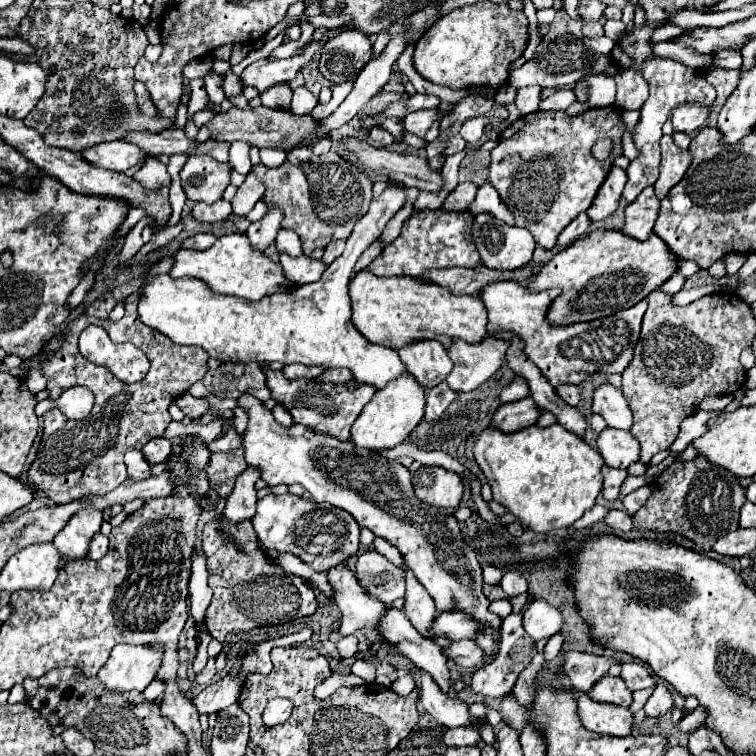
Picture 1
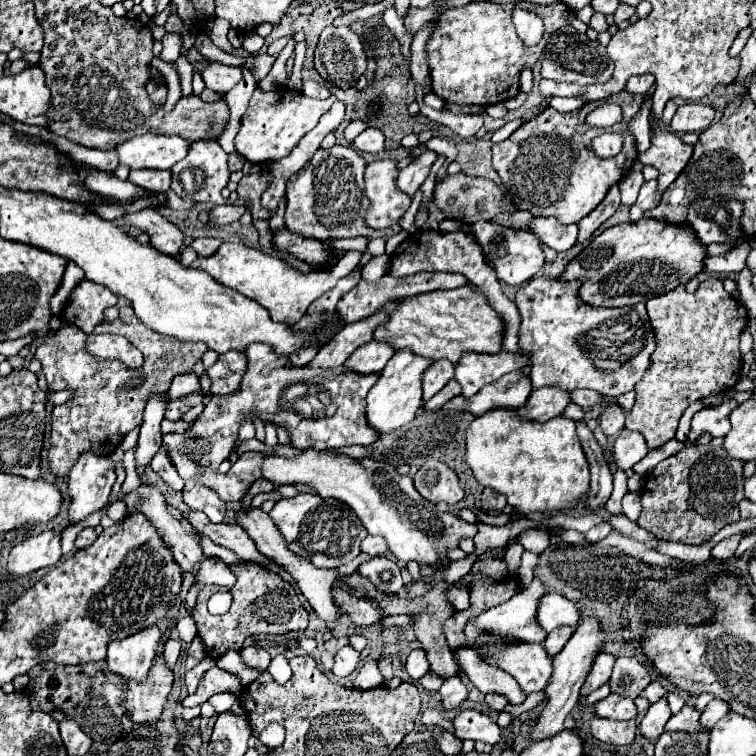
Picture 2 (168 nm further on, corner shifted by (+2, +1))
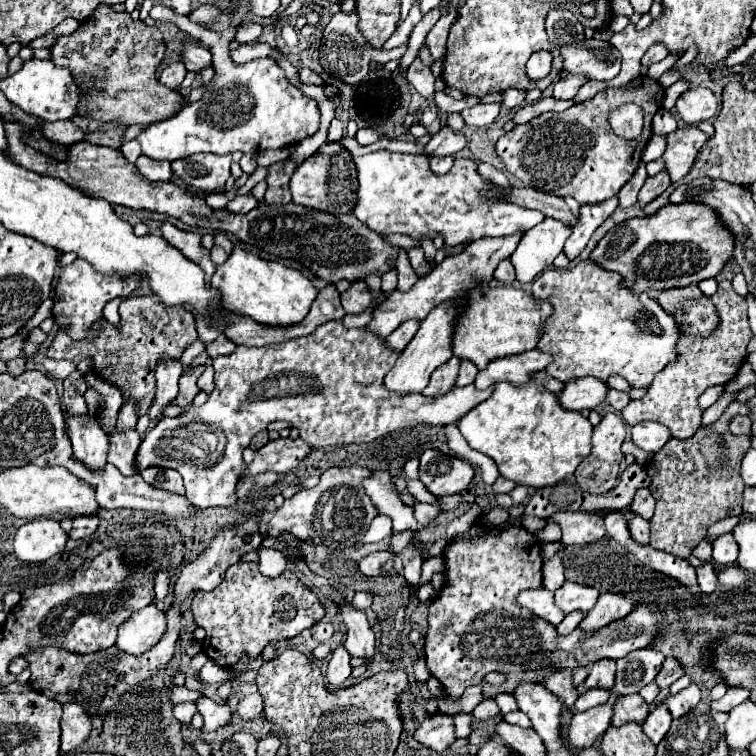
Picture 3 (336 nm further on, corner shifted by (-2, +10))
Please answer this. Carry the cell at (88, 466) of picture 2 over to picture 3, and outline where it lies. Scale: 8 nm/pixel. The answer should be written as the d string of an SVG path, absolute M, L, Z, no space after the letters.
M68 416L68 438L74 456L92 472L104 470L108 464L108 434L94 416Z

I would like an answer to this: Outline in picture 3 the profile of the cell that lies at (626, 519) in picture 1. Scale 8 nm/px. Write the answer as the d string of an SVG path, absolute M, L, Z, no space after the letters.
M556 512L548 520L560 524L562 544L588 544L606 534L604 520L588 512Z

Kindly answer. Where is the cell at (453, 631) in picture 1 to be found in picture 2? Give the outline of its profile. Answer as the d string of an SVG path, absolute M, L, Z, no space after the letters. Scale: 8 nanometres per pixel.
M534 577L534 581L530 583L528 589L524 589L522 593L516 593L512 599L500 603L498 607L492 607L492 609L484 611L484 615L480 615L472 623L468 623L468 627L466 627L468 639L478 639L480 635L494 633L494 635L512 635L520 641L528 639L528 643L542 643L546 639L546 631L536 621L536 609L538 609L540 599L546 593L548 593L548 589L544 587L544 583L538 577Z

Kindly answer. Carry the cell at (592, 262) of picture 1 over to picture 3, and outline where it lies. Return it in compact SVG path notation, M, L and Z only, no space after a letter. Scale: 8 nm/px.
M684 202L684 204L668 204L660 208L652 216L644 218L630 218L618 226L614 226L592 250L590 260L596 262L600 268L614 270L622 276L622 286L632 292L654 292L654 290L668 290L668 288L682 288L690 284L698 284L704 278L714 278L726 260L732 256L734 240L732 234L722 226L714 210L702 204Z

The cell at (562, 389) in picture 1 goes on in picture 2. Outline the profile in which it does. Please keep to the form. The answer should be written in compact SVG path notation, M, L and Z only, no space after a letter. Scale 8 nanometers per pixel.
M574 389L572 391L572 401L576 405L580 405L582 409L594 407L594 405L604 405L606 403L604 395L600 395L598 391L590 391L590 389Z

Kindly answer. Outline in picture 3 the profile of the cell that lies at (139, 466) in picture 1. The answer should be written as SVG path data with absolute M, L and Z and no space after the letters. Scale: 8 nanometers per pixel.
M164 360L156 368L156 396L148 410L152 424L156 424L162 418L164 408L176 398L180 374L182 374L182 364L178 360Z

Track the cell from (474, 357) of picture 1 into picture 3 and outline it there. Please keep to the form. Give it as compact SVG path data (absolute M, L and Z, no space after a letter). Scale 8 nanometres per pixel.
M528 350L524 354L514 354L508 358L496 358L494 362L488 362L484 370L478 372L474 386L478 390L486 390L490 384L508 380L512 384L524 384L528 382L528 374L536 370L544 370L552 362L552 356L540 350Z

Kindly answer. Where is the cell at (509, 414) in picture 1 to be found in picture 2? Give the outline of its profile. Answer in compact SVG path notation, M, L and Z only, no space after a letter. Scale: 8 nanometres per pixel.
M542 387L532 391L528 403L522 409L518 409L518 413L524 419L550 421L554 417L560 417L570 403L572 403L570 391L558 387Z

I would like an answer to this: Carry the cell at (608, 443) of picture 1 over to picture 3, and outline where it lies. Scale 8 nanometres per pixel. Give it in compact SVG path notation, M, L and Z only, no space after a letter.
M640 422L632 426L632 442L646 452L658 452L670 438L670 430L658 422Z

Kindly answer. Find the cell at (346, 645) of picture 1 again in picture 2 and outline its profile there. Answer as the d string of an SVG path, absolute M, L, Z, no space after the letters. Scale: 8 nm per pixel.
M342 647L338 653L336 653L336 663L332 667L332 673L340 679L352 675L356 669L360 667L360 653L358 651L352 651L352 647Z

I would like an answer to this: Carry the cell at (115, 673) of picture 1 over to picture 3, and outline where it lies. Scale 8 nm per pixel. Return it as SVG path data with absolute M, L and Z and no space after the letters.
M150 604L120 624L116 648L124 650L126 654L140 656L162 638L164 628L166 628L164 612Z

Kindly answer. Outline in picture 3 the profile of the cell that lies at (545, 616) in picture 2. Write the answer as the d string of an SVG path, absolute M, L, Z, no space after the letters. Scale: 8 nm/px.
M564 582L554 594L556 594L554 602L564 614L568 614L572 610L580 610L586 614L596 604L596 598L598 598L598 590L580 586L574 582Z

